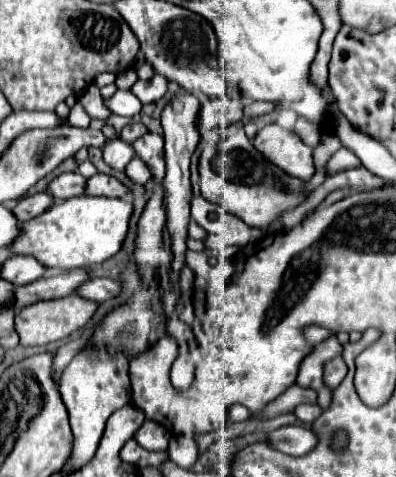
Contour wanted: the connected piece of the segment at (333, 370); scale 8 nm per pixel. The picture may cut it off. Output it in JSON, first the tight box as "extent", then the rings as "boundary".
{"extent":[324,356,348,390],"boundary":[[[341,356],[339,359],[333,359],[324,365],[324,376],[327,379],[324,382],[334,390],[345,378],[347,372],[348,368]]]}

